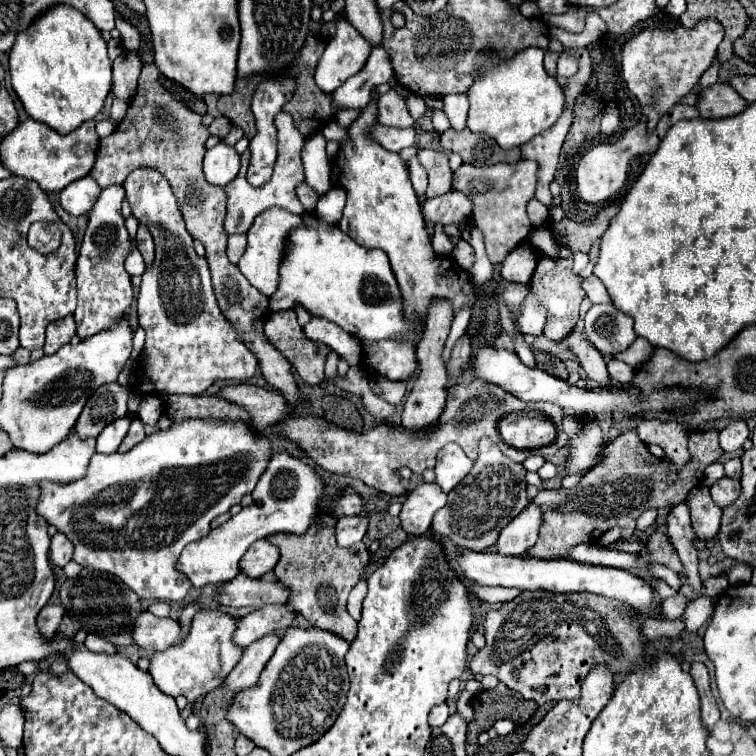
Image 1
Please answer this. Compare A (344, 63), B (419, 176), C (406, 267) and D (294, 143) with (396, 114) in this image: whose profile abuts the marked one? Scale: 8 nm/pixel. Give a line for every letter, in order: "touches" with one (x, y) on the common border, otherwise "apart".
A: apart
B: apart
C: touches (377, 109)
D: apart

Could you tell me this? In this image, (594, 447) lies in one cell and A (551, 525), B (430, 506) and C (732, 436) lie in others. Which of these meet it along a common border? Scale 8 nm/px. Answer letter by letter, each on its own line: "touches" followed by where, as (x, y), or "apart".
A: touches (598, 463)
B: apart
C: apart

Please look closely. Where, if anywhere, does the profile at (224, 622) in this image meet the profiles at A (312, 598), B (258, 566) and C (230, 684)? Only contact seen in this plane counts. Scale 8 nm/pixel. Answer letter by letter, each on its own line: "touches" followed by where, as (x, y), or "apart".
A: apart
B: apart
C: touches (232, 669)

